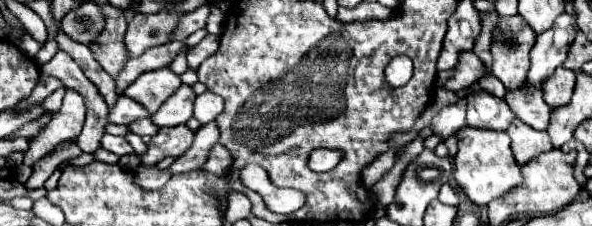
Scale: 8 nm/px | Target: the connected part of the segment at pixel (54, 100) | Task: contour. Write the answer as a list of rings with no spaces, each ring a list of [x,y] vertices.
[[[64,88],[56,90],[54,94],[50,94],[50,96],[44,100],[44,110],[46,110],[46,112],[56,112],[56,110],[62,106],[62,98],[64,98]]]

